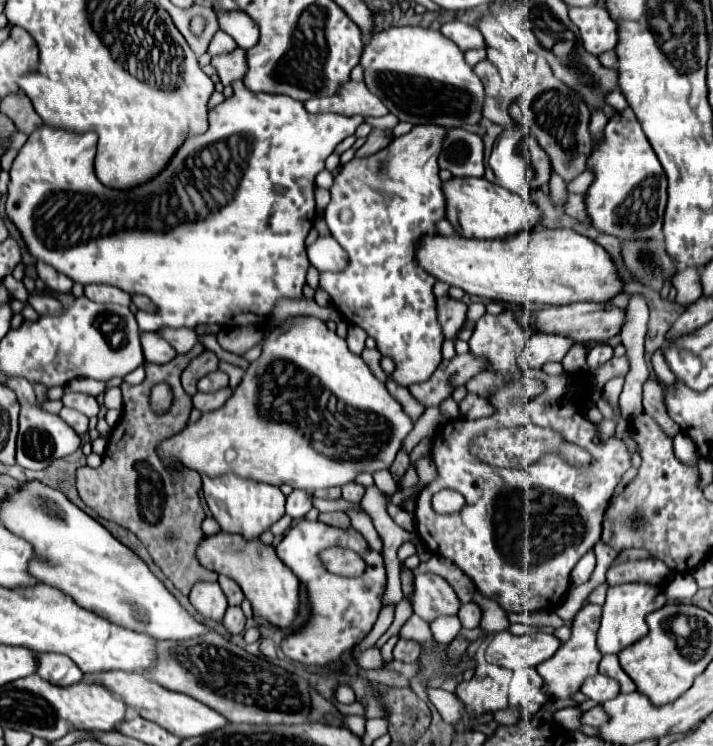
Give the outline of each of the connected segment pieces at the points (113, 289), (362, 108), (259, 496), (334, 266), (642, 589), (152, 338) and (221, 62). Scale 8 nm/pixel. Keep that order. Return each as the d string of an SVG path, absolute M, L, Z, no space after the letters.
M87 284L85 296L91 298L93 302L115 302L121 306L131 304L131 296L127 292L123 292L117 286L109 286L109 284Z
M347 80L333 96L321 96L303 102L307 112L335 112L335 114L367 114L367 116L385 116L387 106L367 88L367 84Z
M201 474L201 478L205 502L223 532L235 532L241 534L243 538L257 538L285 514L285 496L277 486L241 478L237 474L223 474L223 476Z
M319 236L307 248L307 258L311 266L315 266L319 272L341 270L343 264L347 264L347 252L339 246L333 236Z
M641 582L611 586L607 590L607 602L603 604L603 620L601 620L601 628L597 634L599 650L603 654L617 654L625 646L643 638L647 634L645 616L667 604L667 596L661 592L663 592L663 588L659 588L655 584L641 584Z
M141 332L141 346L143 346L143 354L145 354L145 362L151 364L165 364L169 362L177 352L171 352L171 344L157 336L155 332Z
M237 48L231 54L221 54L219 58L213 58L211 64L219 70L219 80L223 86L229 86L235 78L241 78L241 70L243 70L243 74L247 72L245 50L241 50L241 48Z

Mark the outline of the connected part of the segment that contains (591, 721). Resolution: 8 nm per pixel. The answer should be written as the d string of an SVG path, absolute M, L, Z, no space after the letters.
M593 706L591 710L581 712L579 720L581 720L581 724L587 724L587 726L595 726L597 728L597 726L601 726L607 720L607 714L605 714L605 710L601 706Z

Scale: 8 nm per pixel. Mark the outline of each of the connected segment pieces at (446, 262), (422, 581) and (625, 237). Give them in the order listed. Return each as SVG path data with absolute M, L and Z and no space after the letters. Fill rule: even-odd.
M537 228L537 230L523 230L515 236L501 238L501 240L467 240L463 236L439 236L439 238L425 238L419 248L419 264L435 274L437 280L447 282L449 286L463 288L467 294L509 302L525 308L537 308L541 304L571 304L571 302L609 302L617 294L623 292L623 280L617 274L617 266L611 254L601 248L597 242L589 240L587 236L577 234L575 230L567 228Z
M419 574L413 578L413 592L409 594L413 612L431 622L441 614L457 614L461 602L453 588L435 574Z
M631 108L617 112L605 126L603 136L599 140L593 138L589 168L595 176L585 192L585 210L591 226L599 232L617 236L621 242L661 238L667 204L667 176L663 178L661 162ZM647 176L649 184L643 184Z

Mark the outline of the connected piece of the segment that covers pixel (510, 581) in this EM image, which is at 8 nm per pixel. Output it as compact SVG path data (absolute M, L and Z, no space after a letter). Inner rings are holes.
M503 310L497 316L485 314L477 320L469 340L471 354L483 358L487 370L501 374L507 384L489 396L495 414L477 420L449 420L437 430L431 456L439 476L421 490L415 508L417 532L431 554L449 558L471 578L485 598L495 600L505 612L551 612L561 604L571 586L571 570L601 538L601 522L613 490L623 482L625 472L631 468L631 454L615 434L605 442L595 442L597 426L583 416L581 408L585 406L589 390L585 390L585 396L577 398L577 390L573 388L573 384L579 382L579 374L563 372L551 376L543 370L521 370L519 352L535 332L537 328L533 324L523 326L513 310ZM521 376L545 382L547 390L535 400L527 400L523 406L507 406L513 402L511 398L519 394L519 386L513 384L521 384ZM497 424L498 428L510 429L529 424L551 428L561 434L565 442L587 450L591 462L577 468L561 454L551 452L529 468L495 468L483 464L471 456L471 440L485 430L497 428ZM443 488L457 490L465 496L465 508L461 512L449 516L433 512L431 498Z

